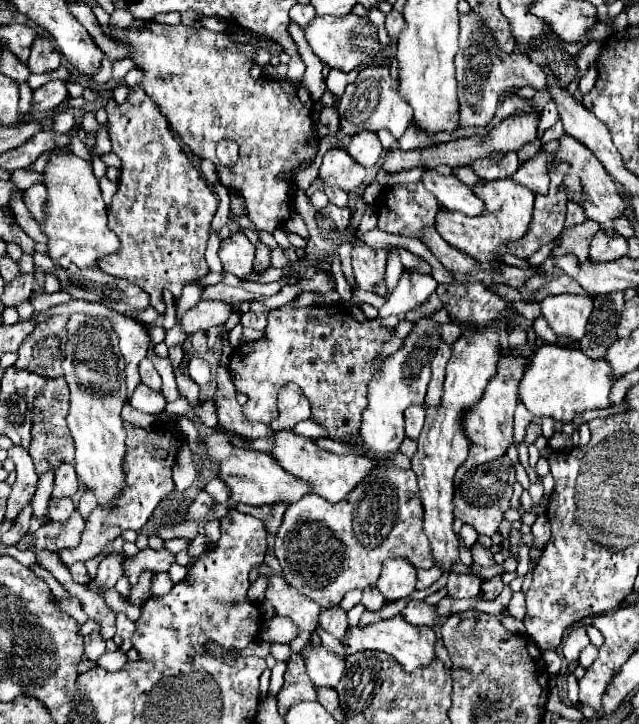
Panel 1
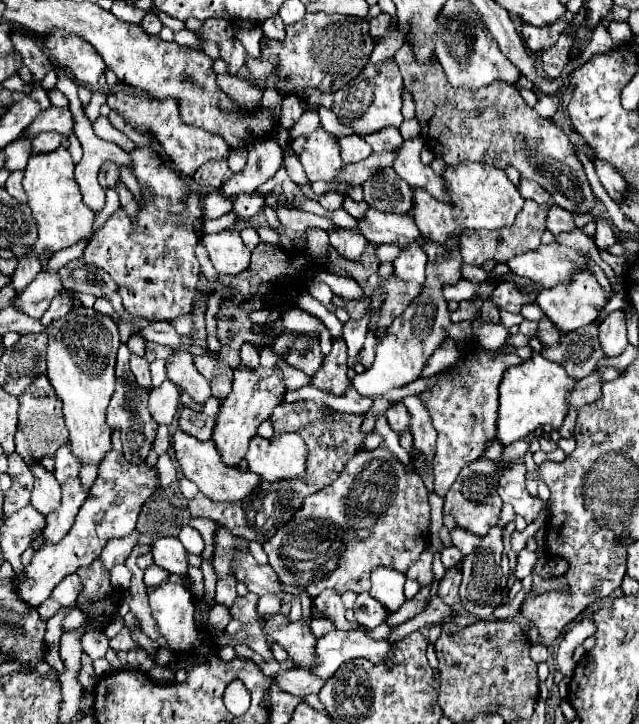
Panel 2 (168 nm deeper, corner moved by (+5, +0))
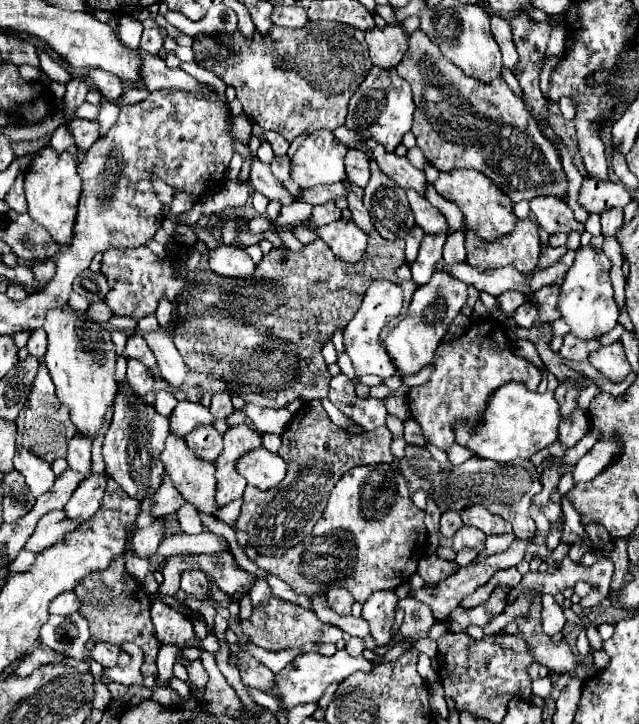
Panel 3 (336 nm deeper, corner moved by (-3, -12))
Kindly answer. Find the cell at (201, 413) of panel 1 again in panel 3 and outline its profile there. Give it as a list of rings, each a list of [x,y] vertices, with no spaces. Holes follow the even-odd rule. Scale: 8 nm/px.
[[[195,428],[185,436],[187,446],[203,460],[213,462],[223,448],[223,436],[215,428]]]

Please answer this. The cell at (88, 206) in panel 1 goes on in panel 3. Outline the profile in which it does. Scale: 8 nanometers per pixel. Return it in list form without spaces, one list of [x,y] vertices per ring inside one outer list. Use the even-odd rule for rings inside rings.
[[[51,146],[39,150],[25,172],[25,198],[29,206],[29,216],[47,228],[53,240],[61,246],[71,242],[71,228],[75,222],[75,208],[81,192],[81,180],[77,174],[77,160],[69,152],[57,154]]]

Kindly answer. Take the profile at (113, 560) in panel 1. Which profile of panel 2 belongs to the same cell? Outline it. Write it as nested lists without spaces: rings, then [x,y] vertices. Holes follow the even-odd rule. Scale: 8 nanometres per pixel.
[[[133,532],[131,536],[125,536],[125,538],[117,538],[117,540],[109,540],[101,552],[101,562],[107,570],[111,570],[117,562],[123,564],[127,560],[127,556],[131,554],[133,546],[137,544],[137,536],[139,532]]]

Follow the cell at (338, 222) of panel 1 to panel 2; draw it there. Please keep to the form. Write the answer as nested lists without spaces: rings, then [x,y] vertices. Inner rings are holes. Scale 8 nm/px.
[[[327,192],[327,194],[323,194],[323,196],[319,198],[319,204],[321,204],[325,210],[333,212],[333,210],[343,208],[343,196],[341,196],[339,192]]]

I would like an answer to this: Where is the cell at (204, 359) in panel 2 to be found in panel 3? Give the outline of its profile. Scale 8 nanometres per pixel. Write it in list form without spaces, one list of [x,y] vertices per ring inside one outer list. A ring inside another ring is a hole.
[[[217,392],[211,400],[211,406],[209,406],[211,414],[217,418],[217,420],[227,420],[235,410],[233,410],[233,404],[231,404],[231,398],[227,392]]]

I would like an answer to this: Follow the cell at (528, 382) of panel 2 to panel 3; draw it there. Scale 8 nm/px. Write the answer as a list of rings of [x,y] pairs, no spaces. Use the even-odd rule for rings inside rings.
[[[507,382],[499,386],[495,392],[491,392],[487,408],[477,426],[469,428],[469,424],[455,422],[453,434],[455,442],[469,448],[477,458],[489,458],[505,464],[515,458],[531,458],[541,448],[553,444],[557,440],[559,420],[559,406],[553,392],[529,392],[519,382]]]

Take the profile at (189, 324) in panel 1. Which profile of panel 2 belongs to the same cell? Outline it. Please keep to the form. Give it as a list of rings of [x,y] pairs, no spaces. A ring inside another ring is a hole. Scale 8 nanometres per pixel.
[[[159,322],[159,324],[149,324],[147,328],[141,330],[141,336],[149,342],[155,344],[167,344],[171,348],[179,348],[181,346],[181,336],[177,334],[177,330],[171,326],[171,322]]]

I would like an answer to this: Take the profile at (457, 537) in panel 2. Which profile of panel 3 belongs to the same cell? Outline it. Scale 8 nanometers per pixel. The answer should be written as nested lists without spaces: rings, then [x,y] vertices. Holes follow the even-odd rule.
[[[461,526],[453,536],[453,548],[455,550],[473,548],[473,550],[481,552],[485,548],[485,534],[473,526]]]

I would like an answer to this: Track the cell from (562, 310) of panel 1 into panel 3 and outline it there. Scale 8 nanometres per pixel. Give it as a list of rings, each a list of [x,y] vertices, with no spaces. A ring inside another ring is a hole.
[[[579,246],[575,252],[575,262],[567,270],[563,288],[559,292],[559,310],[563,314],[563,320],[571,326],[571,334],[583,340],[599,338],[617,324],[619,310],[613,298],[609,270],[611,270],[611,260],[605,256],[603,250],[597,250],[593,246]]]

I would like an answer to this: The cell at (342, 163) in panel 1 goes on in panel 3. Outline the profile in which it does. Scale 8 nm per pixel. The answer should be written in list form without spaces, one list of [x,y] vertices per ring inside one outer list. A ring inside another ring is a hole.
[[[315,132],[291,156],[291,178],[301,188],[341,182],[345,176],[345,152],[347,148],[335,140],[333,132]]]

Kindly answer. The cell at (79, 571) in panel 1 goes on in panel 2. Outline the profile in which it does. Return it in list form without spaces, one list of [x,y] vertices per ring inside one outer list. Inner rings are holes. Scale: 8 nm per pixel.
[[[69,574],[57,584],[57,588],[53,590],[51,598],[57,600],[59,604],[67,606],[67,604],[73,604],[77,600],[79,592],[81,592],[81,578],[77,574]]]

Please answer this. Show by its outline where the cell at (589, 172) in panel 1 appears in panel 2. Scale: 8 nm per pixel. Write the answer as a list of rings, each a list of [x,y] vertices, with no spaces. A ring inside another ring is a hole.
[[[403,44],[395,62],[401,70],[403,84],[411,90],[417,104],[417,118],[421,124],[421,136],[437,158],[443,158],[447,166],[459,162],[483,162],[495,168],[515,166],[523,178],[541,184],[553,198],[553,202],[571,214],[587,214],[597,198],[585,178],[585,168],[575,154],[575,146],[569,136],[547,118],[541,118],[511,84],[495,82],[477,92],[465,88],[453,88],[441,64],[435,68],[423,68],[415,64],[411,48]],[[481,110],[479,116],[475,112]]]

